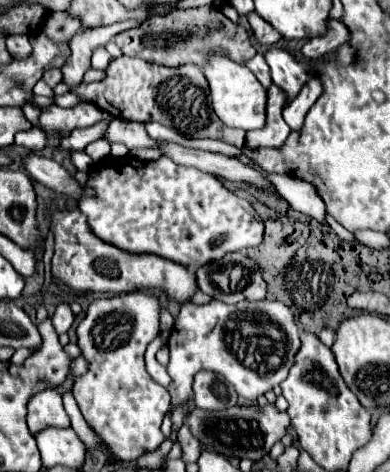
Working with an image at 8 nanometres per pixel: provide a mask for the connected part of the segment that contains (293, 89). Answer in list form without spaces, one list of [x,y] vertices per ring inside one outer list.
[[[278,47],[268,49],[264,53],[264,57],[266,57],[266,63],[270,67],[270,75],[272,75],[274,85],[282,87],[282,91],[286,93],[286,105],[284,107],[288,107],[290,101],[306,85],[306,81],[316,75],[314,67],[312,67],[312,63],[300,63],[300,61],[292,59],[288,55],[288,51],[278,49]]]

